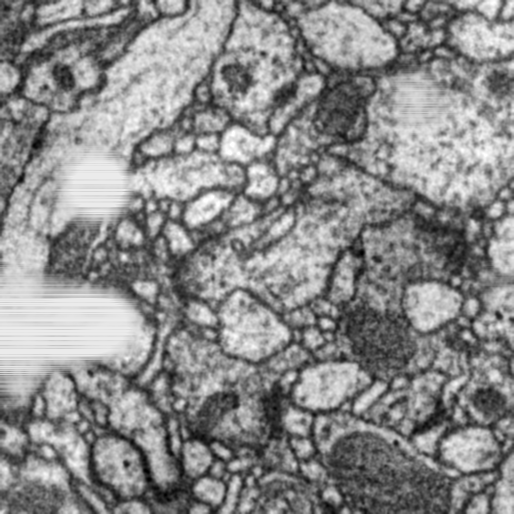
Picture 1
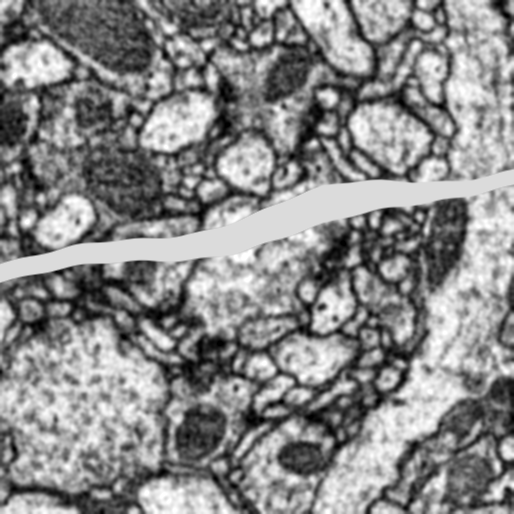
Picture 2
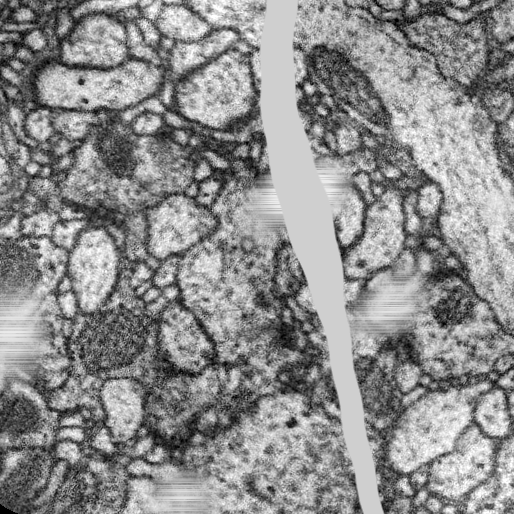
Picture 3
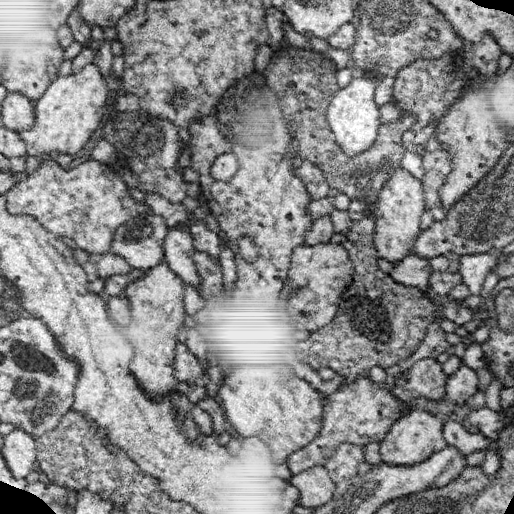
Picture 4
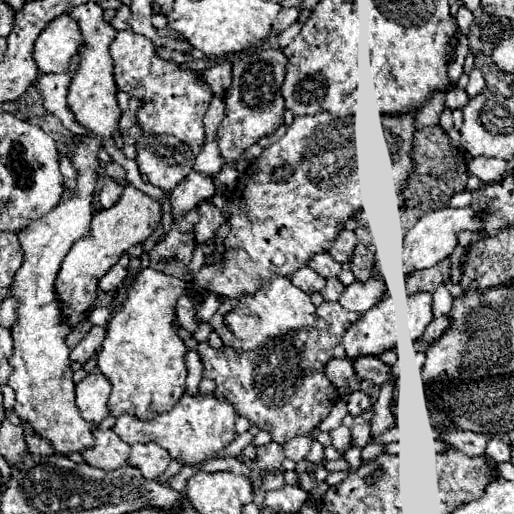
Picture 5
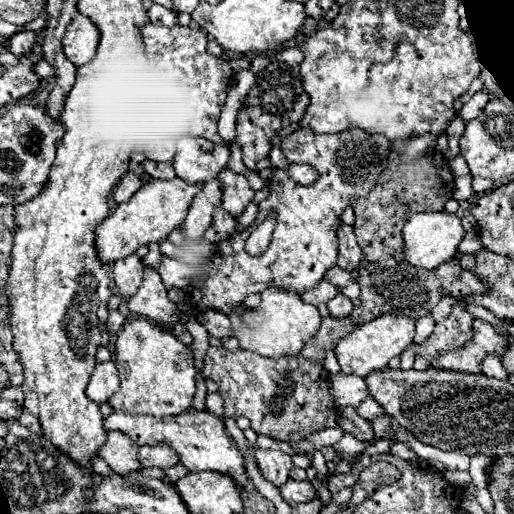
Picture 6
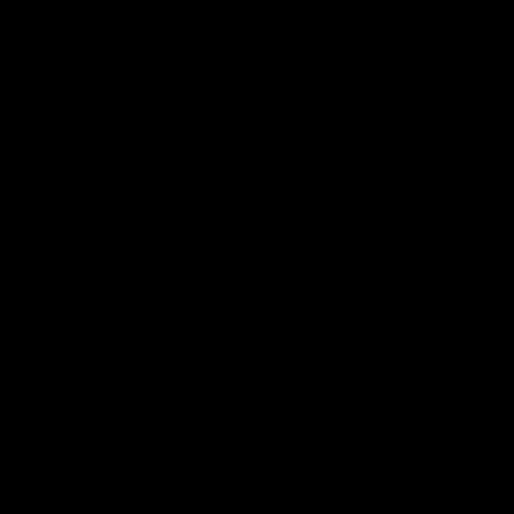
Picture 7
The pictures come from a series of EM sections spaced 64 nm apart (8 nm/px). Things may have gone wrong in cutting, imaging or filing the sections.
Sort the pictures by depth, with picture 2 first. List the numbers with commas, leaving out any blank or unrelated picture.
2, 3, 1, 6, 4, 5

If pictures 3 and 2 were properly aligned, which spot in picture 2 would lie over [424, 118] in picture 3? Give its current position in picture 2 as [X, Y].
[452, 331]

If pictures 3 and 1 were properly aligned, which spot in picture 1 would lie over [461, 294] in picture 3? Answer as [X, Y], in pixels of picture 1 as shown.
[223, 75]

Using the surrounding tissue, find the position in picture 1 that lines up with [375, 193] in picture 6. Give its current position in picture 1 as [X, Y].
[390, 242]

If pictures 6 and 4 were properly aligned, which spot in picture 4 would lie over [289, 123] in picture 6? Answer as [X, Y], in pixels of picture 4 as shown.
[174, 146]

